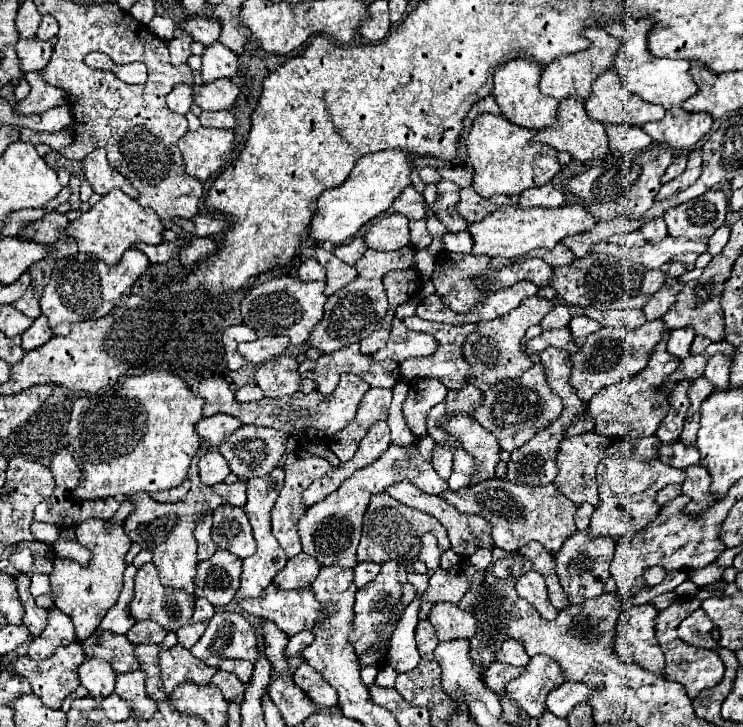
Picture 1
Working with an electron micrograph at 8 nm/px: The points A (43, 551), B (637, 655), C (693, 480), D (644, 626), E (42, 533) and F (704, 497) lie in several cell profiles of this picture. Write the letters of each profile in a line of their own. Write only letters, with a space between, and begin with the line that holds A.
A
B D
C F
E

